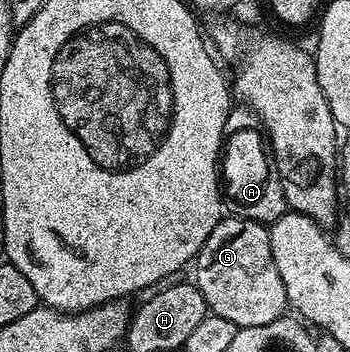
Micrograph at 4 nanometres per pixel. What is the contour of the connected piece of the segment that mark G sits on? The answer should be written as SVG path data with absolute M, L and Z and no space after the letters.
M222 217L197 253L196 266L195 285L203 292L203 300L207 300L210 311L223 316L223 320L231 320L238 328L271 324L286 313L287 288L283 288L279 268L275 268L275 256L271 256L266 223Z

